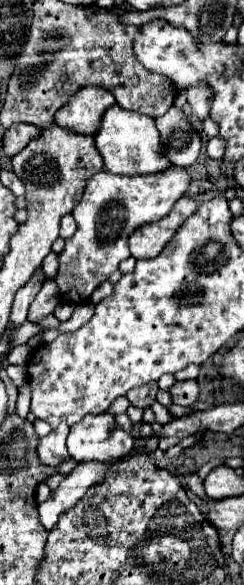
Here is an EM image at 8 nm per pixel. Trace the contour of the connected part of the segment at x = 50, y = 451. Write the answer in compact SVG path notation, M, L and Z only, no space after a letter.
M61 423L61 427L57 427L55 431L51 431L47 437L43 437L39 441L37 453L41 463L49 465L49 467L59 467L65 459L69 459L69 451L65 445L69 427L65 427L65 423Z

